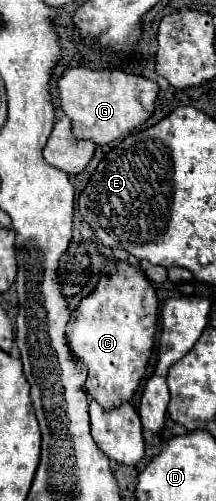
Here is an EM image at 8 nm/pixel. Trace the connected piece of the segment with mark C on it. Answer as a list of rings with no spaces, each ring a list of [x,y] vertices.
[[[109,261],[107,277],[79,303],[67,323],[69,345],[79,355],[79,361],[89,367],[85,383],[89,399],[113,409],[133,397],[153,349],[157,309],[157,295],[141,267],[129,261]]]

